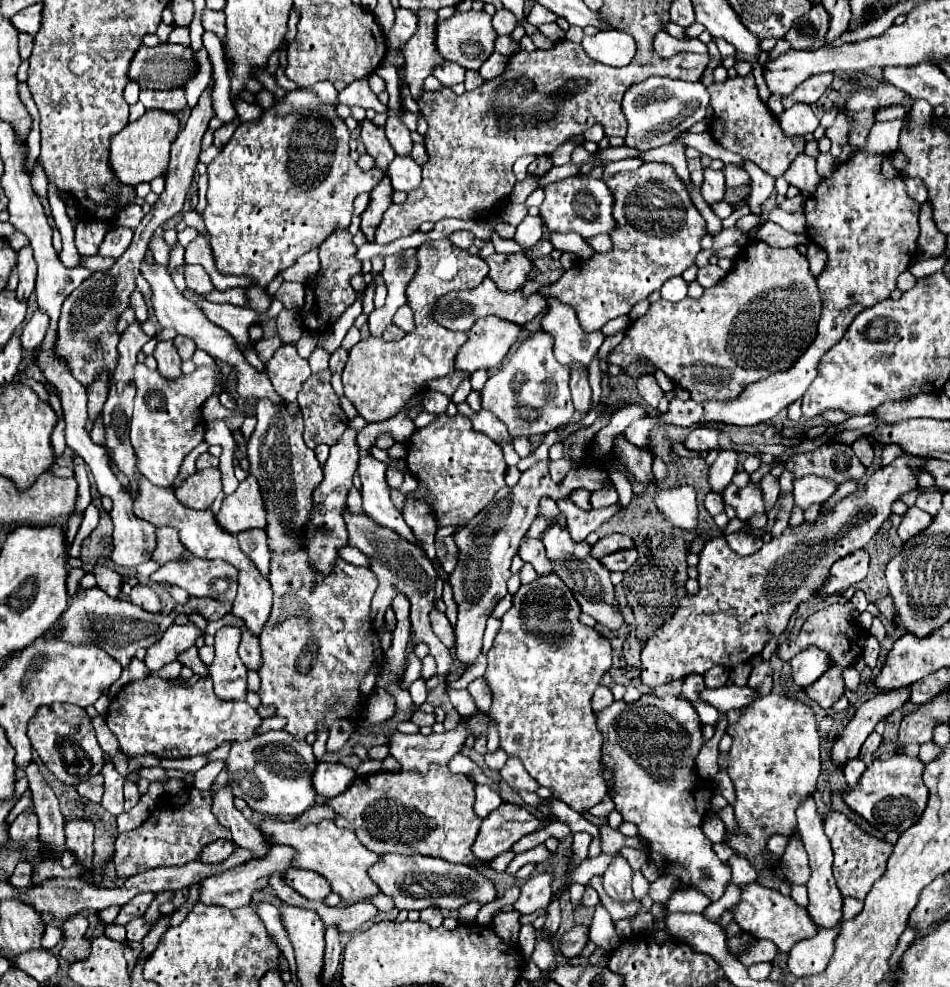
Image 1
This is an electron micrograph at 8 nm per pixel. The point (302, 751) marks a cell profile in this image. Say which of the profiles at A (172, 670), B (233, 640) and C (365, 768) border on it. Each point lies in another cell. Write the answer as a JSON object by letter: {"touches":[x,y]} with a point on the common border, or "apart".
{"A":"apart","B":"apart","C":"apart"}

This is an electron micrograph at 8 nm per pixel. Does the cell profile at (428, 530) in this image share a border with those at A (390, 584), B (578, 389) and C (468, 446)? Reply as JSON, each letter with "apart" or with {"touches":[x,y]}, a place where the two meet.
{"A":{"touches":[429,559]},"B":"apart","C":{"touches":[430,508]}}

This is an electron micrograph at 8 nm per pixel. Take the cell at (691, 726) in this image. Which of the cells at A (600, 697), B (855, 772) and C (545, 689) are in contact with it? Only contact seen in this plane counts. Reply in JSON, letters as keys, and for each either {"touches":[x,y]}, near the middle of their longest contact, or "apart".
{"A":{"touches":[605,706]},"B":"apart","C":{"touches":[602,738]}}

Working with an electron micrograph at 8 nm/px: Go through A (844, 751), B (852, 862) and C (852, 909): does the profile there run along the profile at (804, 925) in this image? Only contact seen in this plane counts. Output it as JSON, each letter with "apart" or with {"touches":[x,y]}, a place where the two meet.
{"A":"apart","B":"apart","C":"apart"}

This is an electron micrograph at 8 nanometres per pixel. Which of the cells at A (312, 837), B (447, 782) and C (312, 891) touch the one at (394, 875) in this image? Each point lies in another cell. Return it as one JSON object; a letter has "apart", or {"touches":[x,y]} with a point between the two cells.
{"A":{"touches":[370,877]},"B":{"touches":[429,856]},"C":"apart"}

